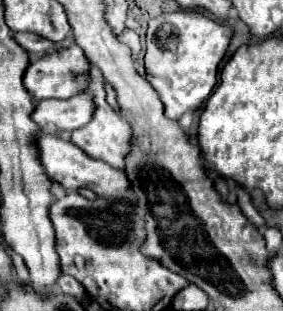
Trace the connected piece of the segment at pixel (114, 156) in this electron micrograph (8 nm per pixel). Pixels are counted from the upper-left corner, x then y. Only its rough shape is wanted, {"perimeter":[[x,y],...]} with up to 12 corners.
{"perimeter":[[87,78],[95,112],[71,132],[91,158],[123,168],[131,126],[105,100],[105,80]]}

